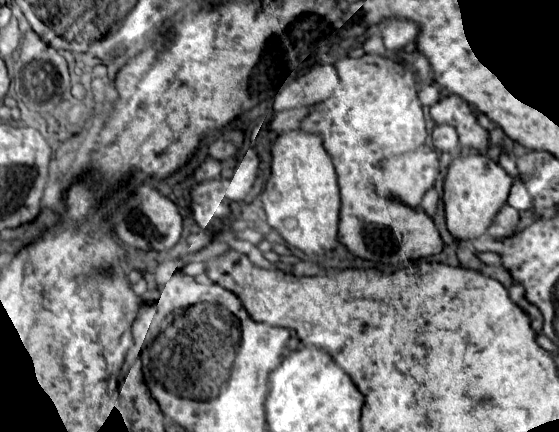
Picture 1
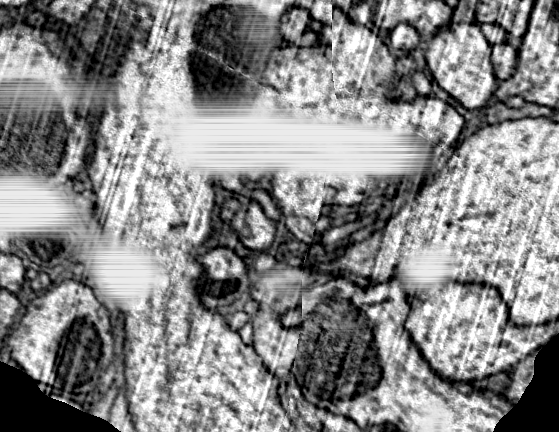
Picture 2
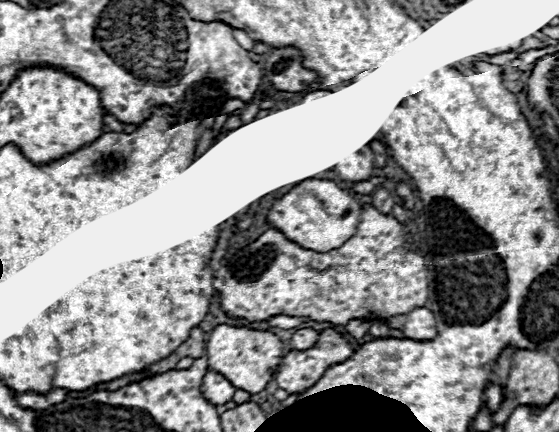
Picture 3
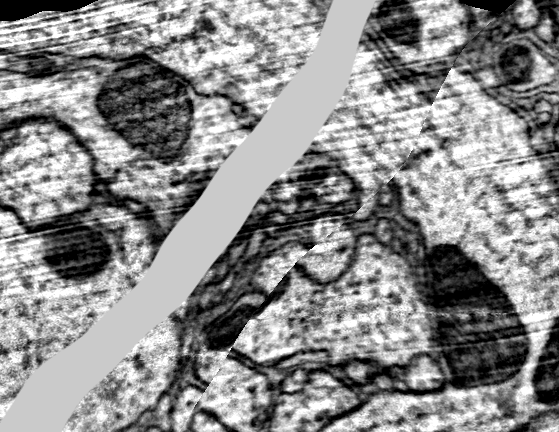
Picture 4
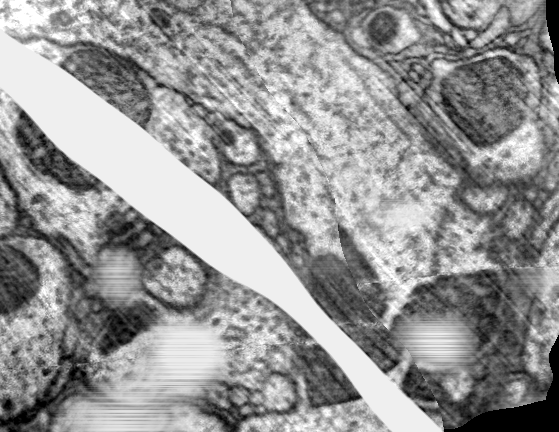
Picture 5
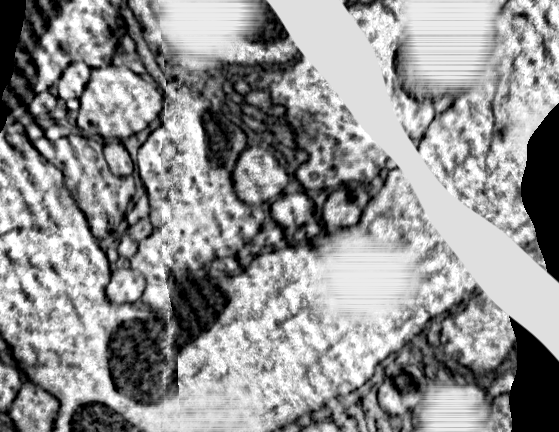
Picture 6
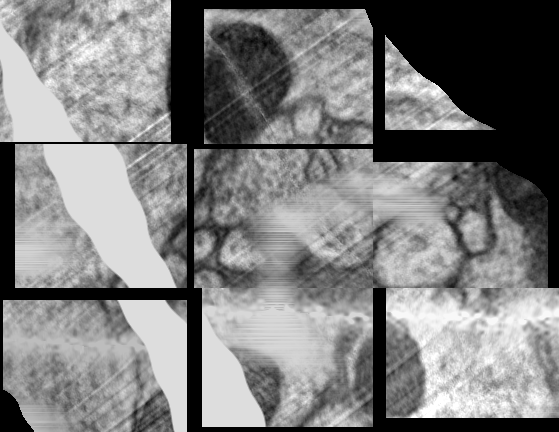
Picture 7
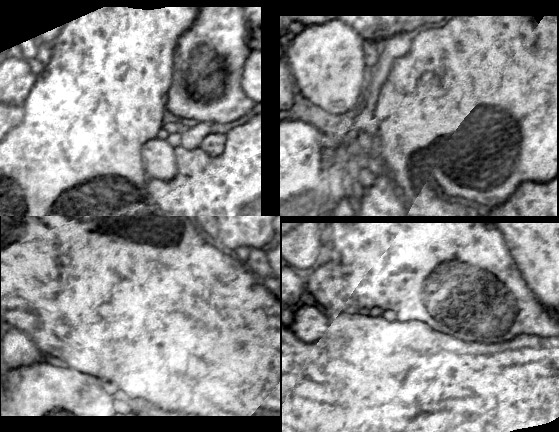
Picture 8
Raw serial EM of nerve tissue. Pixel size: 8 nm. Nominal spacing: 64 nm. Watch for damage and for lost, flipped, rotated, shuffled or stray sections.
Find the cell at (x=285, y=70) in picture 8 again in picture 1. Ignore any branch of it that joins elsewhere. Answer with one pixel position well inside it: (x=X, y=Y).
(x=445, y=139)

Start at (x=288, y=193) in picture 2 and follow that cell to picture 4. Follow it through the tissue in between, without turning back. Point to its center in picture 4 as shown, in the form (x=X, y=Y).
(x=325, y=247)

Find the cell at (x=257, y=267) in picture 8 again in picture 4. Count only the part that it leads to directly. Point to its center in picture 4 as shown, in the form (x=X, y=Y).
(x=383, y=230)

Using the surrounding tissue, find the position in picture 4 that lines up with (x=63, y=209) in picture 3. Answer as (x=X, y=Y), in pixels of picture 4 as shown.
(x=29, y=297)

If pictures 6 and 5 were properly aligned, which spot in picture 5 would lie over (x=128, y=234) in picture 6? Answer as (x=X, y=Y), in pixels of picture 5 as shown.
(x=223, y=396)

